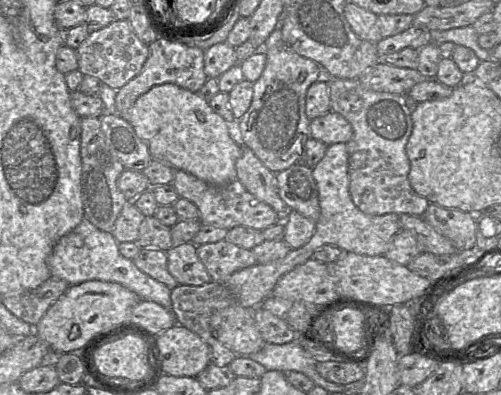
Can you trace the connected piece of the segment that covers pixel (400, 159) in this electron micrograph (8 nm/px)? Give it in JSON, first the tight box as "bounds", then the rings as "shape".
{"bounds":[327,78,430,217],"shape":[[[327,78],[327,81],[331,110],[346,118],[353,128],[353,136],[346,145],[349,154],[349,192],[354,204],[367,215],[408,214],[422,217],[430,203],[419,196],[409,183],[410,162],[406,154],[406,144],[413,129],[411,113],[414,103],[404,94],[367,89],[358,79]]]}

